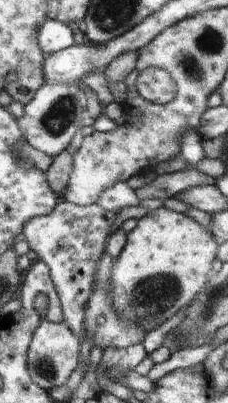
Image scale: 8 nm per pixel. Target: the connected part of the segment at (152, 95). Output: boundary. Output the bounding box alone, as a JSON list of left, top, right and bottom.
[138,68,176,105]

